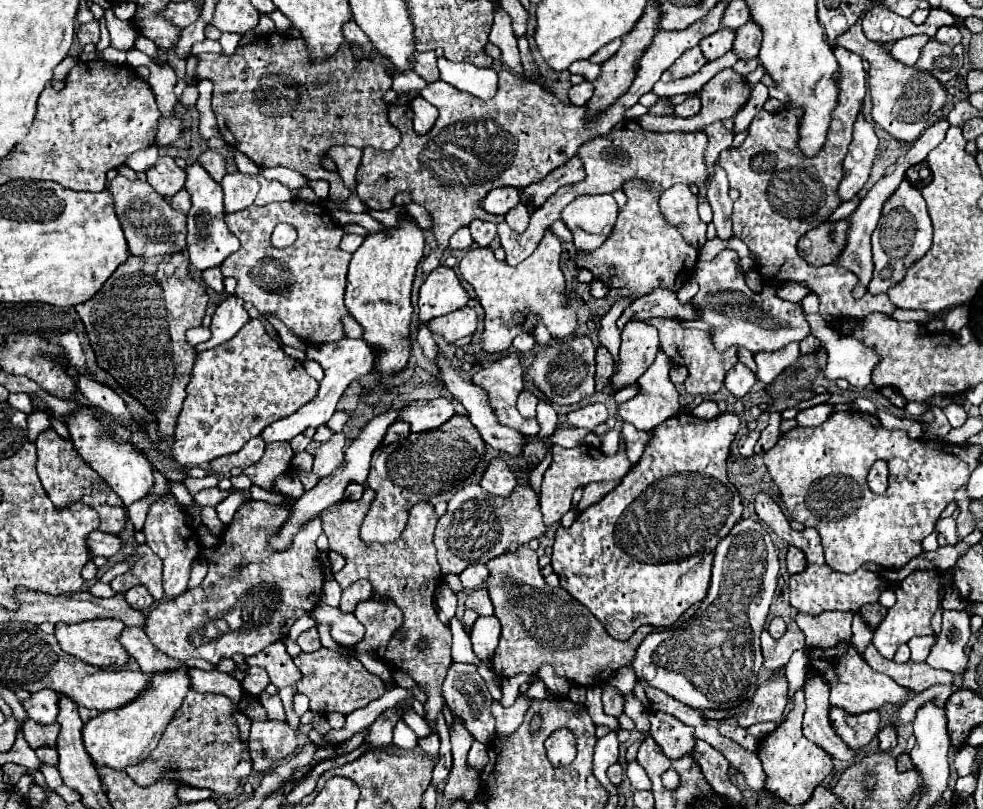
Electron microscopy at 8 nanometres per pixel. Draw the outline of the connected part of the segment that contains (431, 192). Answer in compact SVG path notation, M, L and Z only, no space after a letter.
M719 1L703 19L695 21L691 27L687 27L685 31L657 31L657 39L653 39L653 47L649 47L649 51L645 51L645 55L641 57L641 65L637 71L637 77L633 81L633 85L627 89L627 93L623 93L617 103L609 105L605 111L601 111L601 115L587 119L587 109L585 107L575 107L575 105L565 105L561 103L555 95L551 95L549 91L545 91L539 83L533 81L525 81L517 75L513 75L507 69L499 71L499 91L493 99L483 101L477 99L469 93L463 93L447 83L443 83L443 99L439 99L441 103L441 113L437 123L433 125L433 129L427 135L419 135L413 131L411 125L411 111L407 105L395 105L387 111L387 119L393 127L399 129L401 133L401 143L391 149L391 151L381 151L381 149L373 149L373 147L365 147L363 149L363 159L361 159L361 167L357 171L357 195L361 197L361 201L369 207L369 209L379 209L379 211L387 211L393 207L393 199L397 193L411 193L413 203L425 207L431 213L433 225L431 225L431 233L435 235L437 241L437 249L429 255L429 261L423 261L423 275L429 275L433 269L439 267L443 251L447 249L449 237L459 229L459 227L469 227L471 221L475 219L485 219L491 223L501 223L505 220L504 215L489 215L487 211L479 209L479 201L497 187L517 187L523 189L531 183L541 181L549 171L565 165L573 155L577 155L579 147L601 137L607 135L617 123L625 121L625 111L629 107L633 107L641 95L649 93L653 89L653 85L659 81L661 73L665 69L671 67L671 63L677 61L677 57L681 53L685 53L687 49L699 45L699 41L707 35L713 35L715 31L721 29L721 19L725 13L727 1Z

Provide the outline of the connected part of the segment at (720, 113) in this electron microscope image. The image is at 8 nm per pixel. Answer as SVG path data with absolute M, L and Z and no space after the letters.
M723 69L719 71L703 89L701 89L701 111L695 115L695 117L689 117L689 119L681 119L681 117L675 117L675 115L643 115L639 119L639 123L649 129L649 131L657 131L657 133L667 133L667 131L699 131L701 127L713 123L713 121L723 121L723 119L729 119L729 117L735 117L735 113L749 101L749 95L751 95L751 87L749 83L739 75L735 73L733 69Z

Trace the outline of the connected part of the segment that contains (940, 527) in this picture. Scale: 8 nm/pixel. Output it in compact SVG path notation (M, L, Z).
M953 517L939 519L939 523L937 523L937 531L945 535L945 539L947 539L947 543L949 543L949 545L953 545L953 543L959 543L959 541L961 541L961 539L959 539L959 535L957 535L957 523L955 523L955 519L953 519Z

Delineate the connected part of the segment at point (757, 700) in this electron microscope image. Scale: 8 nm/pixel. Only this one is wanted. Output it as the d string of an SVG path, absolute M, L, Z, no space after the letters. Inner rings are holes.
M779 667L777 673L771 675L771 679L755 691L755 697L737 721L739 727L747 729L755 723L781 719L783 709L787 705L787 685L789 683L785 677L785 667Z

